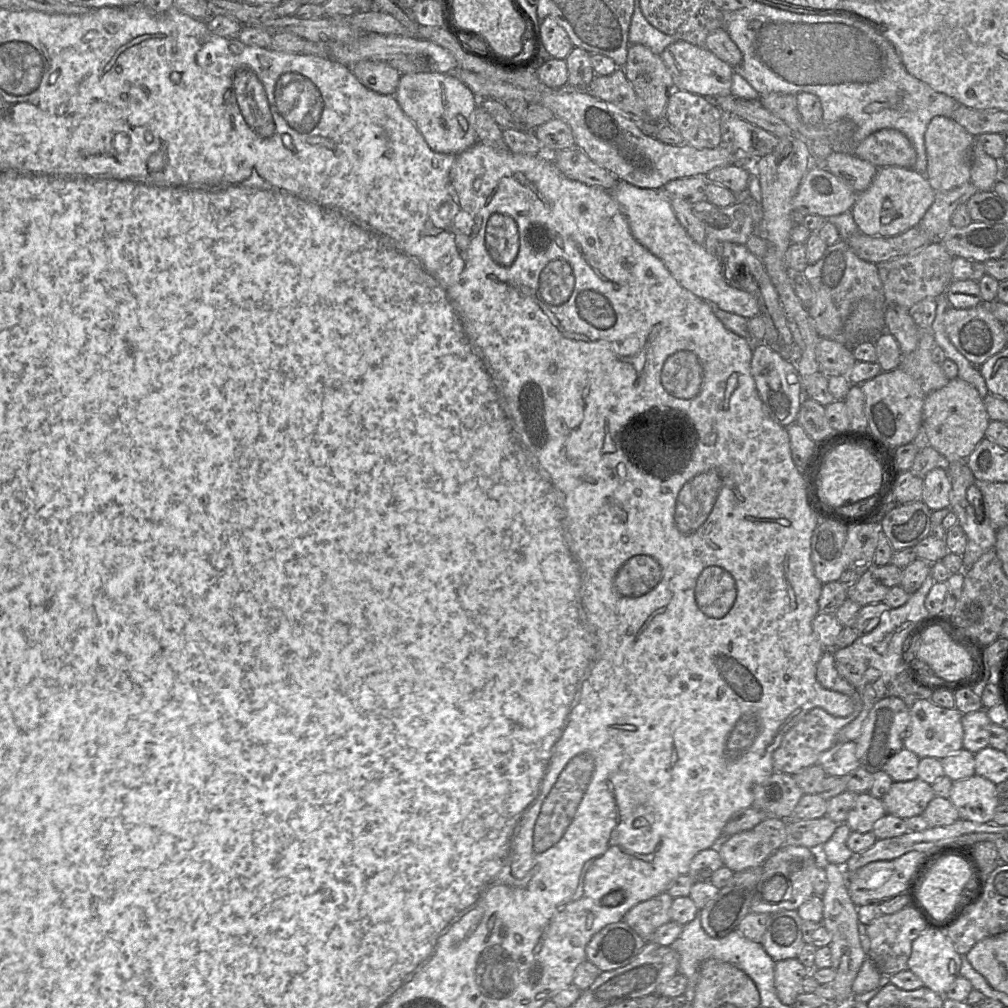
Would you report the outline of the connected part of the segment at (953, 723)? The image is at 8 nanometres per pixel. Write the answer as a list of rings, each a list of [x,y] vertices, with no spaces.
[[[921,699],[910,706],[910,731],[904,740],[904,748],[915,753],[920,759],[945,757],[963,748],[962,714],[956,709],[939,707],[930,699]]]

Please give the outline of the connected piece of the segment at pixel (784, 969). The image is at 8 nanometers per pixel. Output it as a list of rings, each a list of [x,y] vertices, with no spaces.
[[[797,958],[775,963],[775,988],[783,1004],[788,1006],[794,1004],[800,994],[800,984],[805,977],[805,966]]]

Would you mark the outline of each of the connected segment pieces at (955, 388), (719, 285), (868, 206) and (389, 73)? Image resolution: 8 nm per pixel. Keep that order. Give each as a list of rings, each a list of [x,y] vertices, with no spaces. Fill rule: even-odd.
[[[959,377],[951,379],[944,387],[927,394],[924,401],[923,428],[930,445],[942,456],[943,464],[952,460],[966,460],[986,437],[990,421],[984,400],[977,389]]]
[[[618,181],[611,192],[619,204],[629,224],[634,238],[652,254],[660,258],[677,282],[707,303],[714,303],[720,309],[750,319],[760,313],[758,301],[754,295],[727,284],[723,277],[722,262],[719,258],[708,253],[702,244],[696,243],[678,221],[670,201],[663,196],[661,189],[653,190],[640,188],[625,181]]]
[[[879,168],[870,186],[857,194],[851,214],[859,232],[872,237],[895,236],[919,224],[932,205],[936,191],[926,176],[913,168]]]
[[[362,60],[350,67],[354,76],[366,88],[383,95],[394,95],[401,73],[388,63]]]

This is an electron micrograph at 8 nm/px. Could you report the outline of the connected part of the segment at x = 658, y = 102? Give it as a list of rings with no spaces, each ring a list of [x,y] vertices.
[[[629,45],[627,61],[623,70],[635,94],[644,105],[648,118],[656,122],[663,121],[669,96],[675,87],[671,74],[661,57],[644,45]]]

